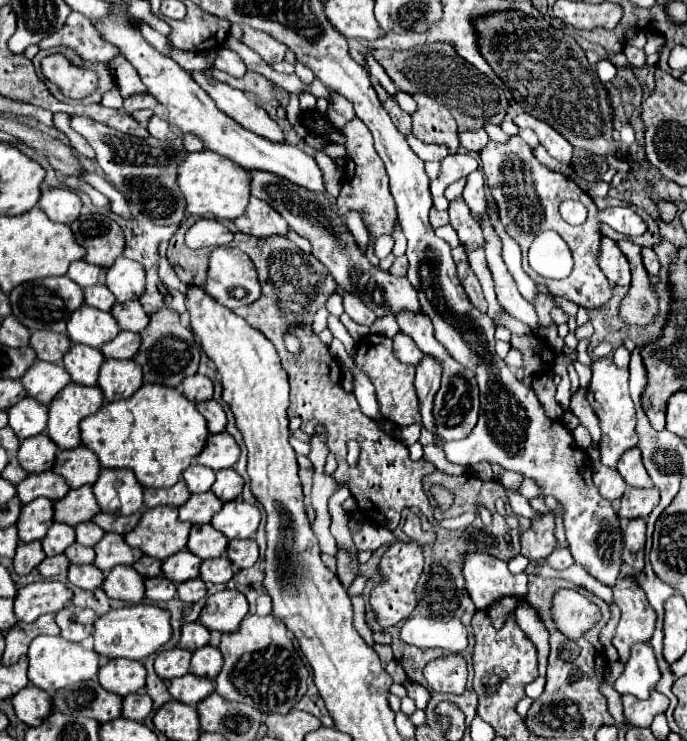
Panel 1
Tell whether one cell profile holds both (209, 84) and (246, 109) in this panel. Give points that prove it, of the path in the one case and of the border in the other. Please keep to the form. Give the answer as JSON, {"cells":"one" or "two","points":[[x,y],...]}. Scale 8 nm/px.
{"cells":"one","points":[[226,102]]}

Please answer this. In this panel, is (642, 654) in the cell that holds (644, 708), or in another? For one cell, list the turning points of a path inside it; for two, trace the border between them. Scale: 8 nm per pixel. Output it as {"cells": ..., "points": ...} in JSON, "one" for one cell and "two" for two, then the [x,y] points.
{"cells":"two","points":[[622,696],[626,694],[631,694],[635,697],[638,697],[639,699],[648,699],[649,695],[651,694],[651,691],[654,688],[656,688]]}

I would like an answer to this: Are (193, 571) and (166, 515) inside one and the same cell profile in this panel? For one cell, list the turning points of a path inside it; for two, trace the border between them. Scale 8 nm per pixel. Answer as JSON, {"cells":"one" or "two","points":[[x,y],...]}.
{"cells":"two","points":[[162,562],[165,559],[171,557],[171,555],[177,554],[179,551],[182,551],[186,548]]}

